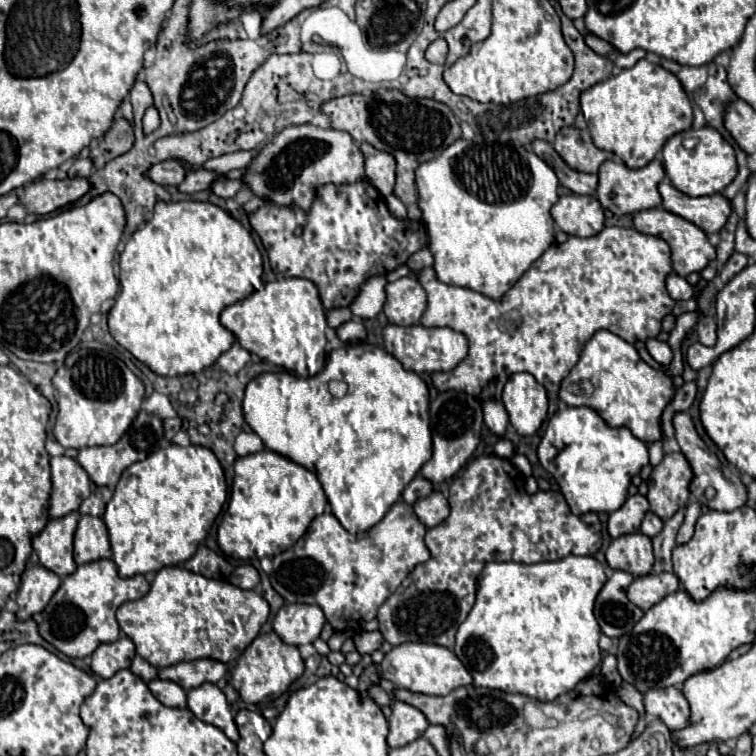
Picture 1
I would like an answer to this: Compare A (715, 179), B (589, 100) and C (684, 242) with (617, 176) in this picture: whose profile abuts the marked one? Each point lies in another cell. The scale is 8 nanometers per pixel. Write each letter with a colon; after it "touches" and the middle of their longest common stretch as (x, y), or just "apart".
A: touches (663, 168)
B: touches (631, 167)
C: touches (646, 209)

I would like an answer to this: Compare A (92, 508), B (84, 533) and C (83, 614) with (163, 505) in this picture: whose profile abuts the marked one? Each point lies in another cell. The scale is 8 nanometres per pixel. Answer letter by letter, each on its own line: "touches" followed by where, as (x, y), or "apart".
A: touches (107, 503)
B: touches (108, 536)
C: touches (120, 575)

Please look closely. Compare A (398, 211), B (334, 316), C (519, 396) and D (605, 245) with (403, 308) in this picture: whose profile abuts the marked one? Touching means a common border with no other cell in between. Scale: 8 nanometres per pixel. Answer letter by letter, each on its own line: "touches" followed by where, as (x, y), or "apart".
A: apart
B: apart
C: apart
D: touches (426, 295)

